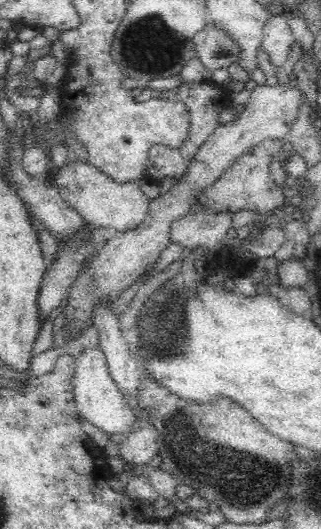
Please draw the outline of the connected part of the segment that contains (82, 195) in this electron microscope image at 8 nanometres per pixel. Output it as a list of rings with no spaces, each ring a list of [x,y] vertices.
[[[68,160],[60,170],[50,174],[50,177],[52,183],[58,186],[59,195],[91,226],[111,229],[118,233],[126,232],[140,226],[148,214],[149,198],[142,193],[137,181],[116,182],[90,162]]]

